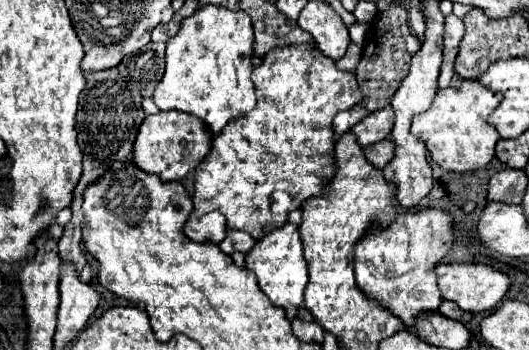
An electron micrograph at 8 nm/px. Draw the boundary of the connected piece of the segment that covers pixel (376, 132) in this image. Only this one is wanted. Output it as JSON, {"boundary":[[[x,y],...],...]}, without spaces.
{"boundary":[[[387,106],[379,112],[369,114],[369,118],[363,118],[361,122],[357,122],[357,126],[353,126],[353,134],[357,138],[359,146],[369,146],[375,142],[381,142],[389,136],[389,130],[393,126],[393,108]]]}

